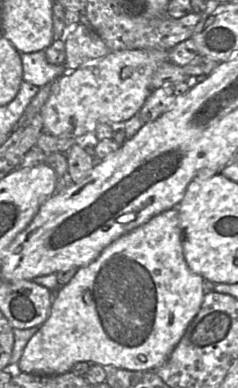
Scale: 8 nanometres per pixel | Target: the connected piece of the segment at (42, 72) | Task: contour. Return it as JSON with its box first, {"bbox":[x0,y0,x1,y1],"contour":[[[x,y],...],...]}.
{"bbox":[20,51,66,87],"contour":[[[45,51],[20,53],[23,66],[23,80],[42,87],[66,73],[64,65],[50,64]]]}

